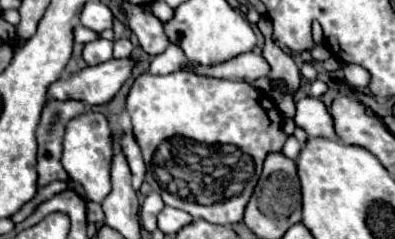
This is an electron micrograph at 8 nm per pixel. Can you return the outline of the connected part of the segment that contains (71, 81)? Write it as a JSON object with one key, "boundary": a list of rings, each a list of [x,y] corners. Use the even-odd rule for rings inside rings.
{"boundary":[[[110,59],[94,67],[84,67],[78,73],[62,77],[48,87],[48,101],[68,101],[76,99],[86,105],[108,103],[122,83],[130,77],[134,61],[132,59]]]}

